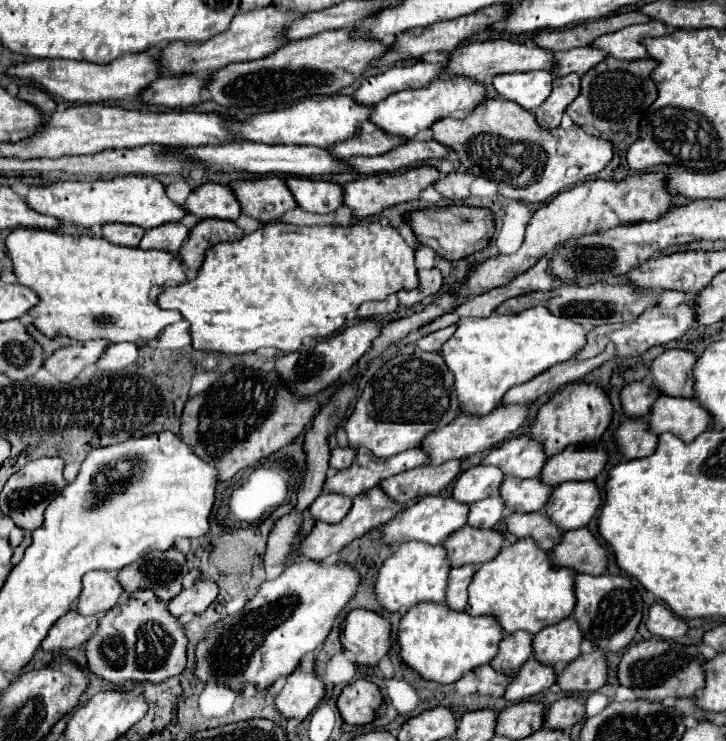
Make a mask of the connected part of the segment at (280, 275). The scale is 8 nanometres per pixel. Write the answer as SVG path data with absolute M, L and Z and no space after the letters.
M273 222L273 224L263 224L257 232L243 236L237 242L221 242L209 248L205 252L205 260L199 268L199 274L191 282L183 282L177 286L165 286L157 298L159 308L173 308L179 310L181 316L191 324L189 332L193 338L193 348L195 350L207 350L207 352L219 352L219 354L243 354L249 350L257 350L261 346L273 346L283 352L295 352L301 348L303 338L325 338L337 332L343 324L349 312L355 312L365 300L383 300L393 292L399 292L401 288L413 290L417 288L417 268L415 268L415 250L405 244L401 234L393 226L381 226L379 222L369 222L369 224L353 224L353 226L295 226L295 224L285 224L285 222Z

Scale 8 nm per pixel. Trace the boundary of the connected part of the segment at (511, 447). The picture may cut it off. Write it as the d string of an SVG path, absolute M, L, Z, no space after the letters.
M527 434L505 440L499 448L491 450L483 464L493 464L505 472L505 476L533 478L539 476L547 462L543 444Z

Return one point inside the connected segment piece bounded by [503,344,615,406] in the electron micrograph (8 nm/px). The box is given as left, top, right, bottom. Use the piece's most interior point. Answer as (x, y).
(573, 370)

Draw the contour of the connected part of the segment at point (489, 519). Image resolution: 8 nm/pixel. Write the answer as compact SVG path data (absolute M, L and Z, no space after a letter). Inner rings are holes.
M491 496L491 498L485 498L485 500L471 504L467 524L473 528L493 528L503 518L503 512L505 512L503 498Z

